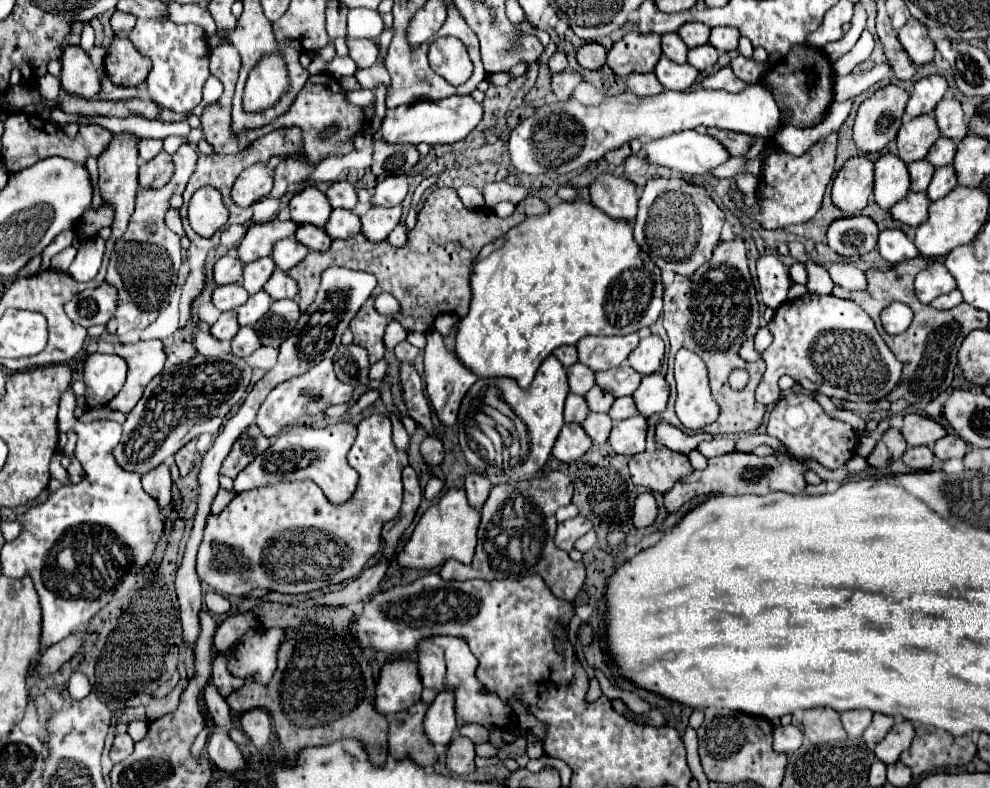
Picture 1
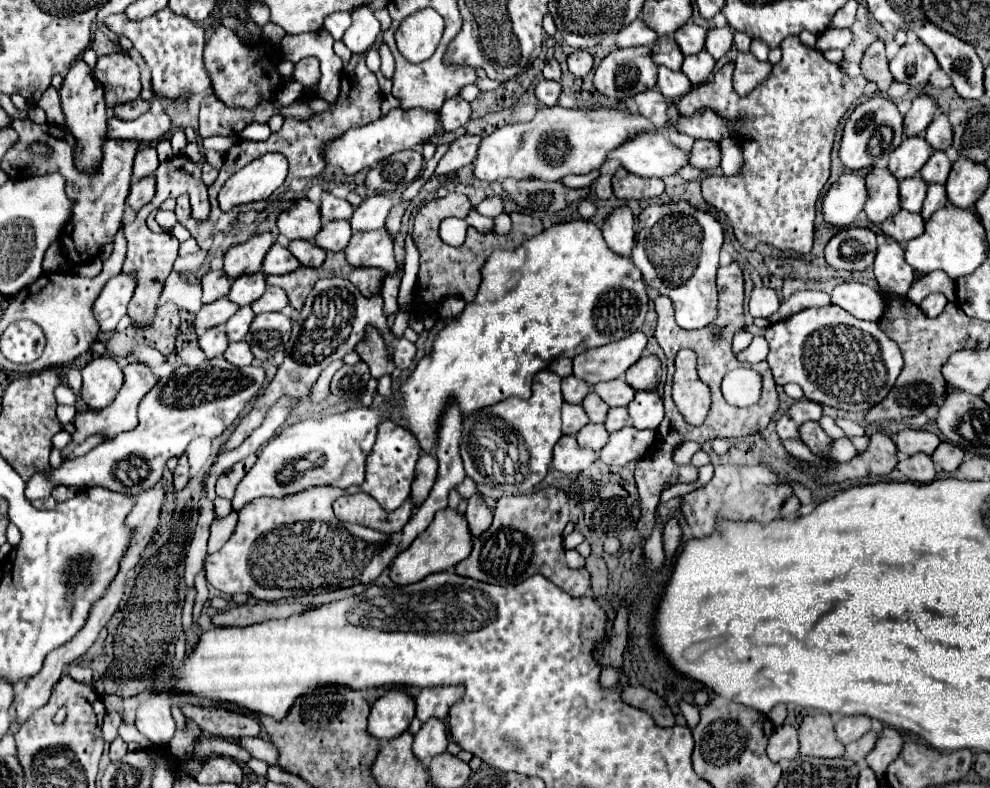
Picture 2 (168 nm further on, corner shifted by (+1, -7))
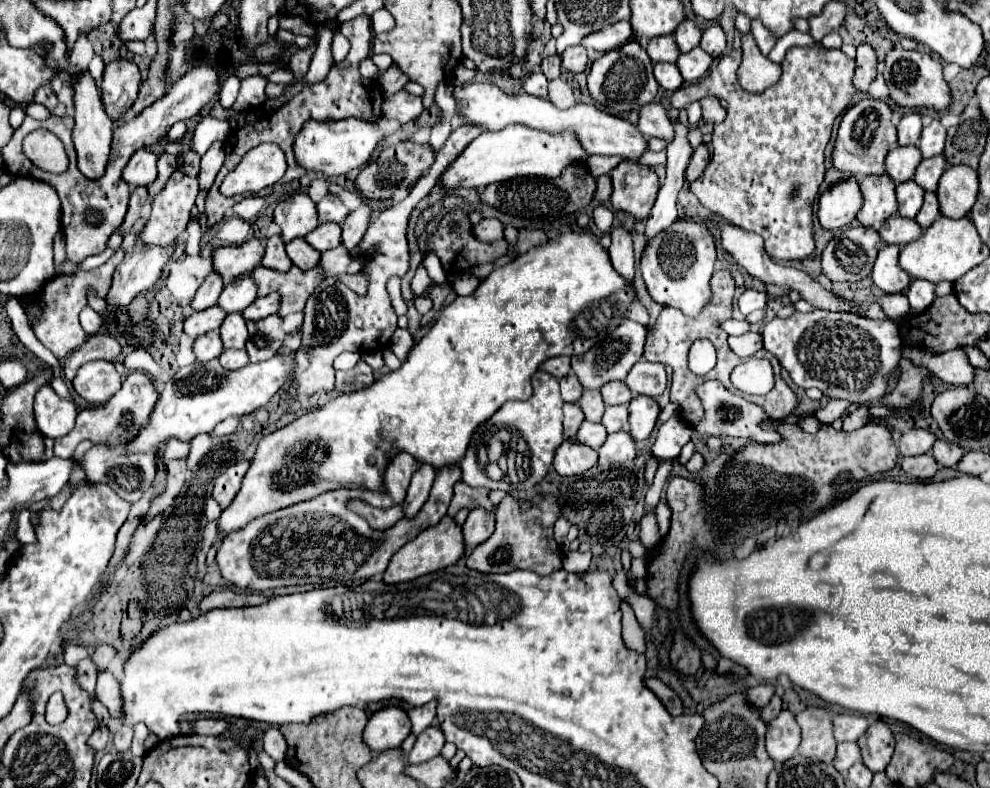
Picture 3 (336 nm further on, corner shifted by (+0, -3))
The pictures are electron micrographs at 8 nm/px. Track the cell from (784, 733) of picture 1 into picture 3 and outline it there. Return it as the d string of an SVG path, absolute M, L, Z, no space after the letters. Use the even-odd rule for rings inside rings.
M781 710L775 720L767 724L767 752L775 762L789 760L799 748L799 724L793 712Z

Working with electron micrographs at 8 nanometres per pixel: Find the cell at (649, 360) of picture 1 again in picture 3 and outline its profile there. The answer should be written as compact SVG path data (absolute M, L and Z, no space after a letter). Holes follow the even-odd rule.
M639 360L631 368L625 384L633 394L643 394L643 396L655 398L655 396L663 394L665 386L667 386L665 366L653 364L653 362L647 362L647 360Z

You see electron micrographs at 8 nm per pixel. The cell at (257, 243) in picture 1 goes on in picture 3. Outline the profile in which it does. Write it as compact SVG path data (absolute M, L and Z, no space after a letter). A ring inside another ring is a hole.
M257 238L243 242L241 246L221 246L213 250L213 272L217 272L225 286L235 278L249 276L253 268L261 264L265 254L263 244Z

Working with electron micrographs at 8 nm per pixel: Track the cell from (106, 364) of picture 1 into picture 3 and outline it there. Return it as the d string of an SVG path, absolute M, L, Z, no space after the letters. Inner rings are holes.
M97 360L93 364L85 364L77 372L73 386L83 400L97 406L105 404L121 388L121 374L117 372L115 364Z

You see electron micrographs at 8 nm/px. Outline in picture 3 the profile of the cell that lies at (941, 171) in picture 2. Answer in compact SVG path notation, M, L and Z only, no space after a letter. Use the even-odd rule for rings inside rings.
M933 156L933 158L921 160L917 170L915 170L915 182L927 192L935 192L943 170L945 170L945 158L943 156Z

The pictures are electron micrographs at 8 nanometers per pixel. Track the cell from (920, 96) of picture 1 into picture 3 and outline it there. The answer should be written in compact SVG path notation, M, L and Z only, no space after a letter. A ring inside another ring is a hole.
M907 114L901 118L899 126L897 126L897 144L899 146L913 146L917 144L921 136L921 118L919 114Z

